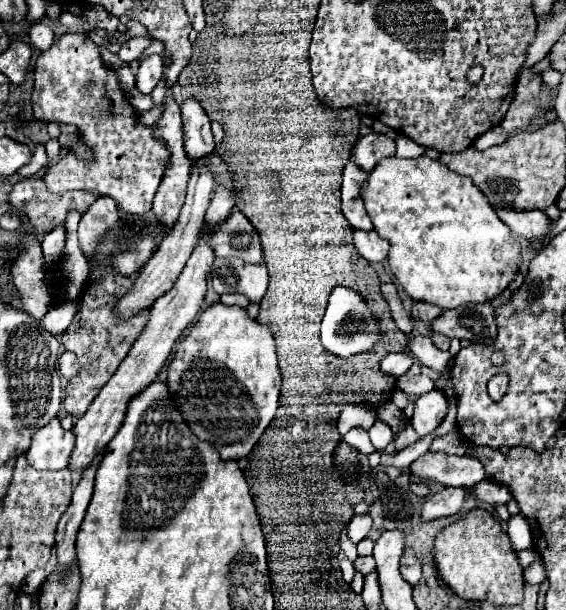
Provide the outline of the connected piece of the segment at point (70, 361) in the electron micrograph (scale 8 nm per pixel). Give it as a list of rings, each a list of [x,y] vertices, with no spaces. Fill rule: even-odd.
[[[63,352],[63,354],[59,356],[57,364],[59,364],[59,372],[61,372],[63,378],[69,380],[69,378],[73,378],[73,376],[77,374],[79,364],[77,364],[77,356],[73,356],[73,352]]]

